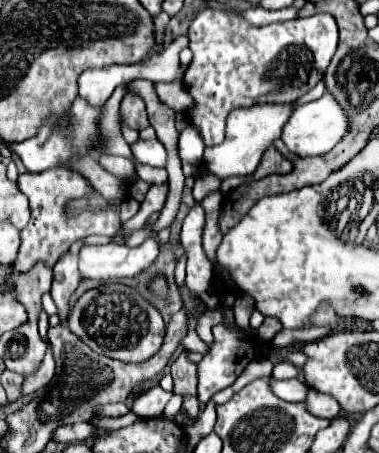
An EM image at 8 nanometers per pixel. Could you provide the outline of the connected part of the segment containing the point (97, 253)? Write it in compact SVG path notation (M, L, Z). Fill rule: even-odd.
M149 238L141 246L83 246L79 252L79 272L87 280L117 280L133 278L153 266L159 254L159 244Z

